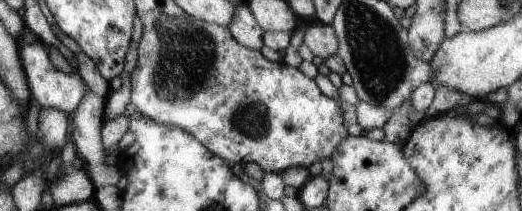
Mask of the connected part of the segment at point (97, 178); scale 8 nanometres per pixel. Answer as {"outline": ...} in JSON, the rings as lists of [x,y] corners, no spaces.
{"outline":[[[90,91],[85,98],[81,99],[79,106],[74,110],[73,132],[70,133],[71,140],[75,145],[78,157],[82,160],[86,173],[89,175],[95,188],[107,185],[115,185],[122,177],[117,171],[115,164],[108,163],[108,152],[102,143],[101,129],[104,123],[104,108],[106,99],[97,93]]]}

